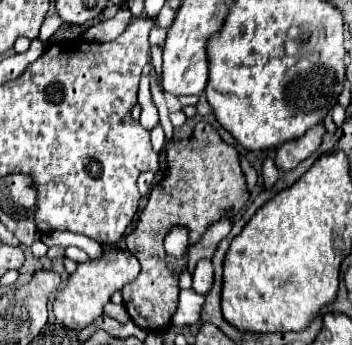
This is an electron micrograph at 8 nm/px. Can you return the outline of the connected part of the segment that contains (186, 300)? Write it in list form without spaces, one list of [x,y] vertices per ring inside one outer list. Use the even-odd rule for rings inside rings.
[[[183,289],[179,295],[179,307],[173,317],[173,325],[187,327],[187,325],[197,323],[203,301],[205,301],[203,295],[197,295],[193,289]]]

